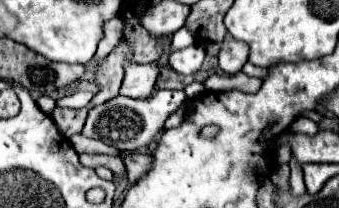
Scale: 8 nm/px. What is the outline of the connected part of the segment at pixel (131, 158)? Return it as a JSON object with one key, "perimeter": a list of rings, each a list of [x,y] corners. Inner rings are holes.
{"perimeter":[[[129,153],[123,157],[123,163],[127,167],[127,175],[131,183],[137,183],[141,179],[141,175],[149,169],[151,165],[151,157],[147,153]]]}

